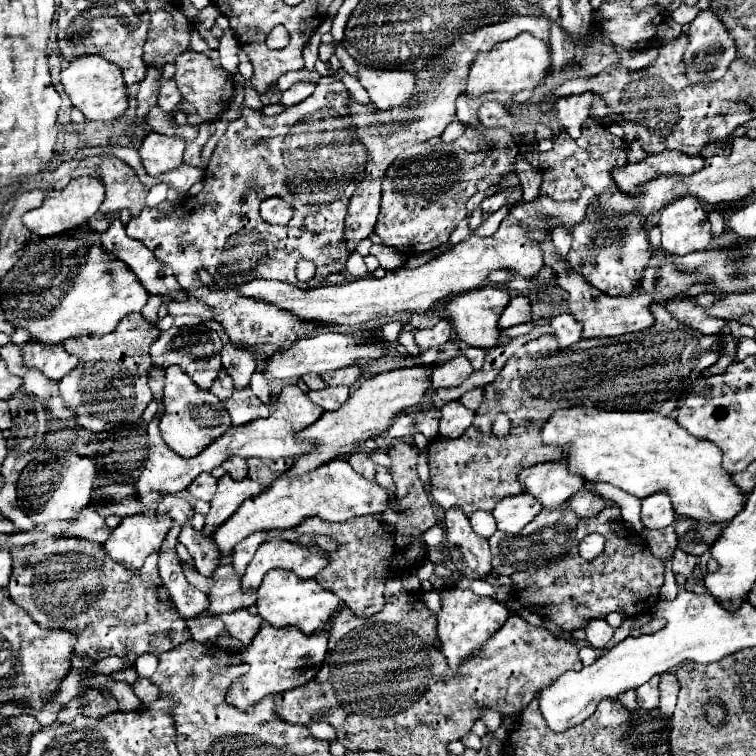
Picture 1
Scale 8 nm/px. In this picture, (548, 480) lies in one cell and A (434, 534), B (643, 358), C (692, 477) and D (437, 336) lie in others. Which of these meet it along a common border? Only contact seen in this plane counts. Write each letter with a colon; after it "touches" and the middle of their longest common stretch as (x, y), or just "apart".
A: apart
B: touches (534, 465)
C: touches (574, 472)
D: apart

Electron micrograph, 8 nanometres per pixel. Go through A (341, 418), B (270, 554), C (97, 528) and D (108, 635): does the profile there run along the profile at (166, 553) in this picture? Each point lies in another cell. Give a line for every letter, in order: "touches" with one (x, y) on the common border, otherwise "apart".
A: apart
B: apart
C: apart
D: touches (158, 570)

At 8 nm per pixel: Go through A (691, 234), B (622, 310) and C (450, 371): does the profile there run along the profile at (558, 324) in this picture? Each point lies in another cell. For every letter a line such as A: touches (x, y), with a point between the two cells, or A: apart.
A: apart
B: touches (578, 321)
C: apart

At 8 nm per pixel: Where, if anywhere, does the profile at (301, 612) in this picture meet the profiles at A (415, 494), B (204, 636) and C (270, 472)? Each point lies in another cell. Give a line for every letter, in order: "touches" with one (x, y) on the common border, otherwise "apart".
A: touches (329, 591)
B: apart
C: apart

